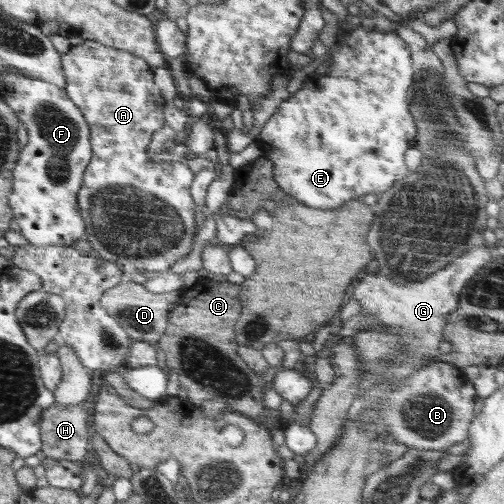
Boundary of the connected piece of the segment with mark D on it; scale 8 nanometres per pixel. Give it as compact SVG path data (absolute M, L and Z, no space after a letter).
M128 279L107 290L102 295L100 304L126 330L128 336L133 337L134 340L147 342L156 348L159 338L168 326L167 316L169 312L180 302L185 291L185 289L178 289L172 292L154 294L146 290L144 285Z

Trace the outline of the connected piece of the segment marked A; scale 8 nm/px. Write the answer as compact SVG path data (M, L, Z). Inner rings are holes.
M85 40L83 44L71 45L70 50L62 53L61 65L66 79L64 89L73 99L74 104L81 109L81 113L92 131L93 159L92 162L88 164L86 171L84 171L82 186L77 192L77 209L84 219L86 238L93 247L93 253L102 257L104 260L127 267L129 272L133 271L134 273L138 273L141 270L146 270L150 272L150 275L155 275L162 271L168 271L170 266L176 264L180 258L184 258L184 256L192 250L192 236L194 236L194 232L196 232L196 226L194 226L195 200L193 196L190 196L192 192L190 184L193 184L192 178L194 178L194 172L192 172L188 166L184 166L182 162L178 162L180 168L164 168L162 163L150 160L148 150L151 140L153 140L153 135L164 126L164 114L162 114L164 98L160 96L160 92L158 92L156 86L154 86L154 72L152 72L152 68L150 68L150 64L134 53L126 52L122 49L111 47L110 45L103 45L98 41Z

